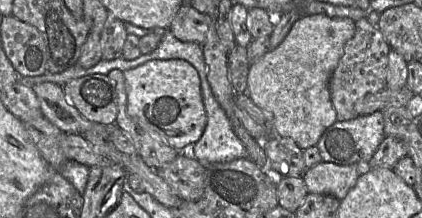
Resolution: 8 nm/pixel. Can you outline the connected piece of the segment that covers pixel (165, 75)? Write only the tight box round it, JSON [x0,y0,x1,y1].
[123,59,206,150]

